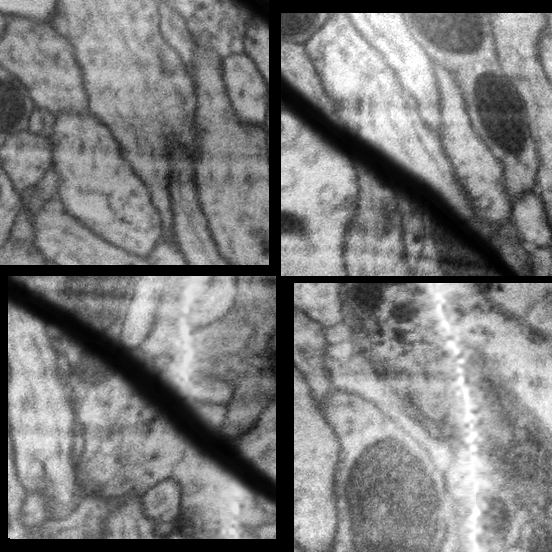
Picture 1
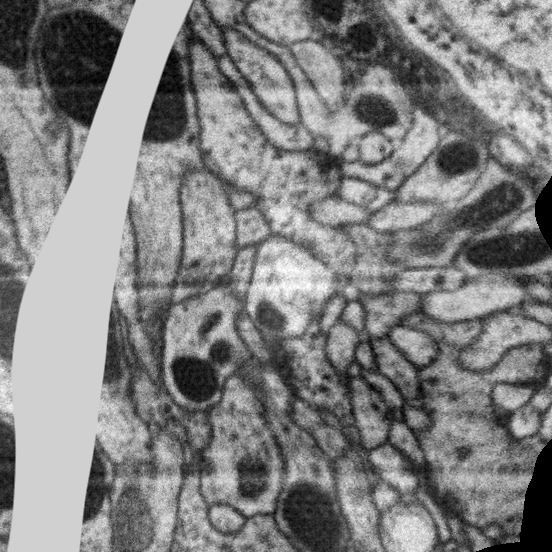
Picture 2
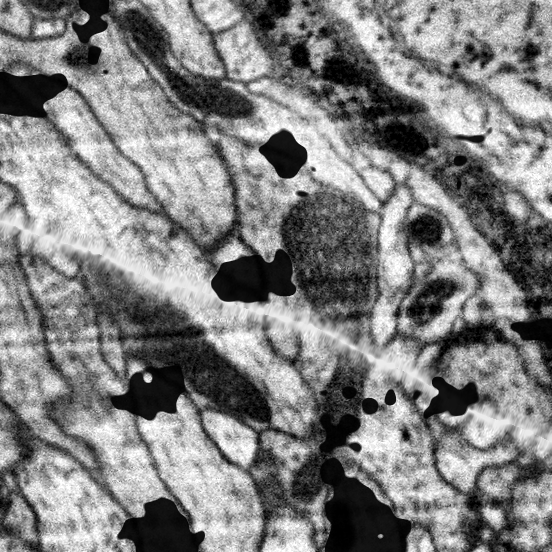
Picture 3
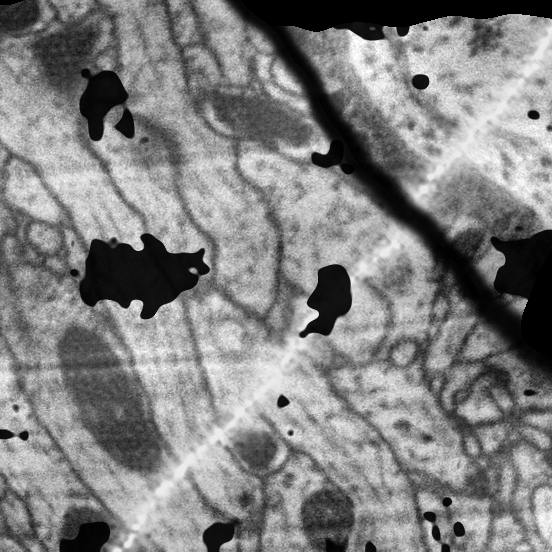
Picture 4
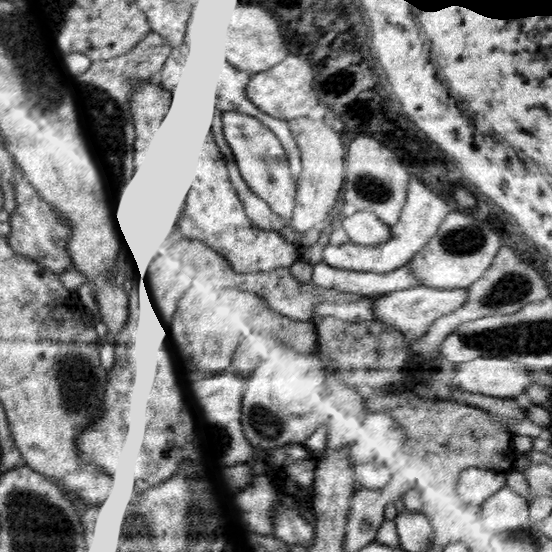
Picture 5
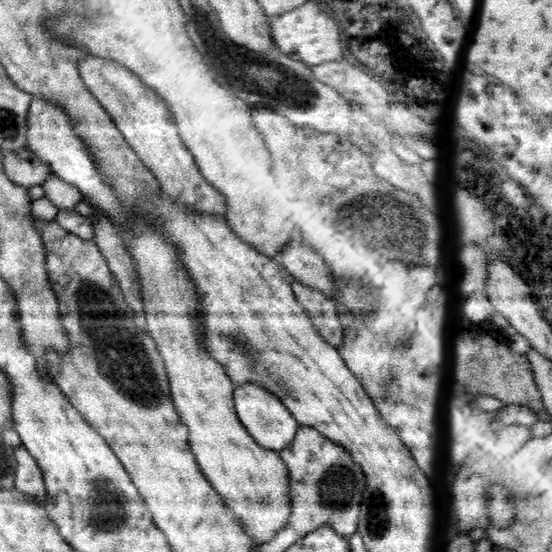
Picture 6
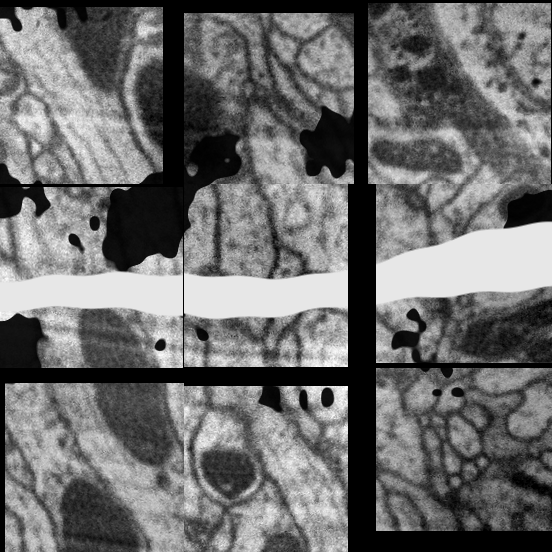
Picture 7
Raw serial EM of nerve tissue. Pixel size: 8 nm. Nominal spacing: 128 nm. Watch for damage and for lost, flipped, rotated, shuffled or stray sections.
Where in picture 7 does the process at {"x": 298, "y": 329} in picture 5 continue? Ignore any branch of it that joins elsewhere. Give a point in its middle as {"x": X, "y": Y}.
{"x": 290, "y": 266}

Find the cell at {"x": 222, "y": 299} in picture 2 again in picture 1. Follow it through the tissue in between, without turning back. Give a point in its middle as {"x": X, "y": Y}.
{"x": 243, "y": 82}

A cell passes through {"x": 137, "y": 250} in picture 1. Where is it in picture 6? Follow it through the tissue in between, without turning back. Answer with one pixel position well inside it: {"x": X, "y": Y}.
{"x": 90, "y": 496}

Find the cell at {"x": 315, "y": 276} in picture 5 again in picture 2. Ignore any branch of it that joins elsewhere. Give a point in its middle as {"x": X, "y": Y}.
{"x": 355, "y": 191}

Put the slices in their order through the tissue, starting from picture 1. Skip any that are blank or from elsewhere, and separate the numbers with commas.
1, 3, 6, 4, 7, 2, 5

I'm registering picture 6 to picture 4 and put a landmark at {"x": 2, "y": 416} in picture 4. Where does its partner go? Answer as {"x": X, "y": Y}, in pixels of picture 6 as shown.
{"x": 10, "y": 361}

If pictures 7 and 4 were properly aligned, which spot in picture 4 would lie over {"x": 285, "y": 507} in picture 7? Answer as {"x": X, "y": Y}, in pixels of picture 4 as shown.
{"x": 320, "y": 472}

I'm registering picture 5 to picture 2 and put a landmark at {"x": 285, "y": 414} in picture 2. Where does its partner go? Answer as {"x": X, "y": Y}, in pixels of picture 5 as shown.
{"x": 262, "y": 514}

